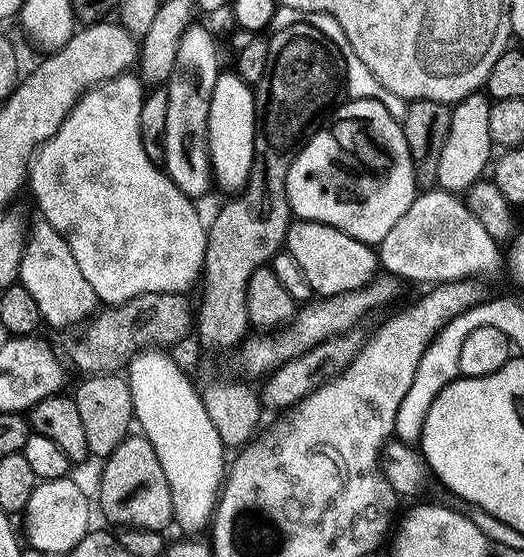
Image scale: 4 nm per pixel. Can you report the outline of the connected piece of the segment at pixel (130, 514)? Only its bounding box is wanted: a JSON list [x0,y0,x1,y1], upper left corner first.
[99,436,175,532]

